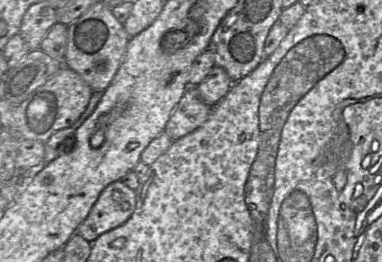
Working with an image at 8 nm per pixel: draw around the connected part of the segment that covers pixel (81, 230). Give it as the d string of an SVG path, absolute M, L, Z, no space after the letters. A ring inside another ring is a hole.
M121 180L115 181L100 193L86 219L77 227L76 234L94 242L101 234L125 223L135 205L135 190Z

